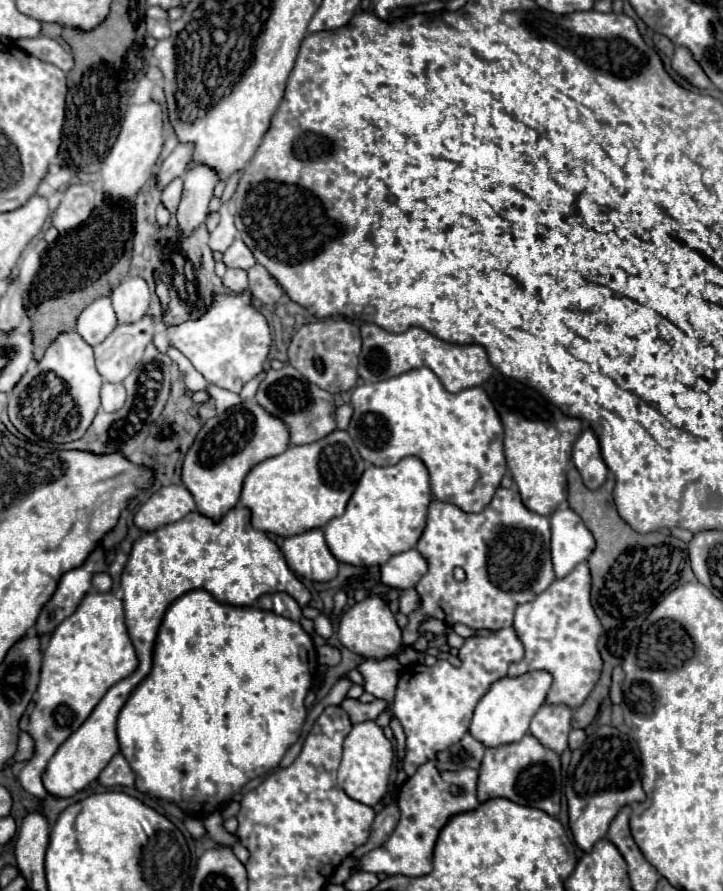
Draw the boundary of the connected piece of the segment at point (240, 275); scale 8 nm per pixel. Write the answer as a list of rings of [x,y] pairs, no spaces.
[[[228,269],[222,281],[230,291],[242,291],[244,287],[248,287],[248,275],[244,269]]]

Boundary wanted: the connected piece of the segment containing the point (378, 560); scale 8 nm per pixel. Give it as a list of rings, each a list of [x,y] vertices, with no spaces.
[[[404,457],[392,467],[368,465],[356,491],[352,493],[342,517],[324,525],[324,537],[330,553],[340,563],[354,567],[380,567],[392,555],[414,549],[424,527],[432,499],[428,469],[416,457]]]

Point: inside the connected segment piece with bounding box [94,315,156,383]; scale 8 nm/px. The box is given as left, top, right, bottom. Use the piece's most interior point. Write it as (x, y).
(116, 357)

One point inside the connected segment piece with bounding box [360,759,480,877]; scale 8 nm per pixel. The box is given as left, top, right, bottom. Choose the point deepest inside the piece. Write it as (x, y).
(425, 802)

